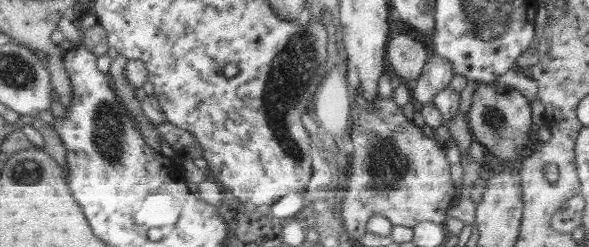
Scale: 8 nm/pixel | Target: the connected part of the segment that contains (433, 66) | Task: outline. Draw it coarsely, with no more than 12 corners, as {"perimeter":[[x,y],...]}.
{"perimeter":[[429,56],[413,87],[412,101],[432,104],[454,77],[450,63]]}

